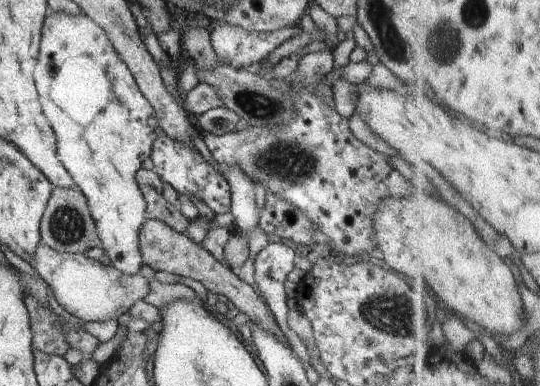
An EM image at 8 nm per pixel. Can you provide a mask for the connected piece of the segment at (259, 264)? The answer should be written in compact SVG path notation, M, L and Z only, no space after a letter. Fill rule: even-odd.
M270 243L258 252L255 256L255 261L253 263L254 267L254 277L256 285L258 285L258 291L260 295L264 297L264 301L267 306L270 308L274 319L276 320L277 326L280 327L282 333L286 336L287 344L291 349L296 353L296 356L300 359L308 359L308 351L306 351L306 346L303 340L292 331L287 323L287 315L289 311L286 293L284 292L284 282L286 281L286 275L292 271L295 267L295 260L298 256L294 253L292 248L288 245L282 243Z

